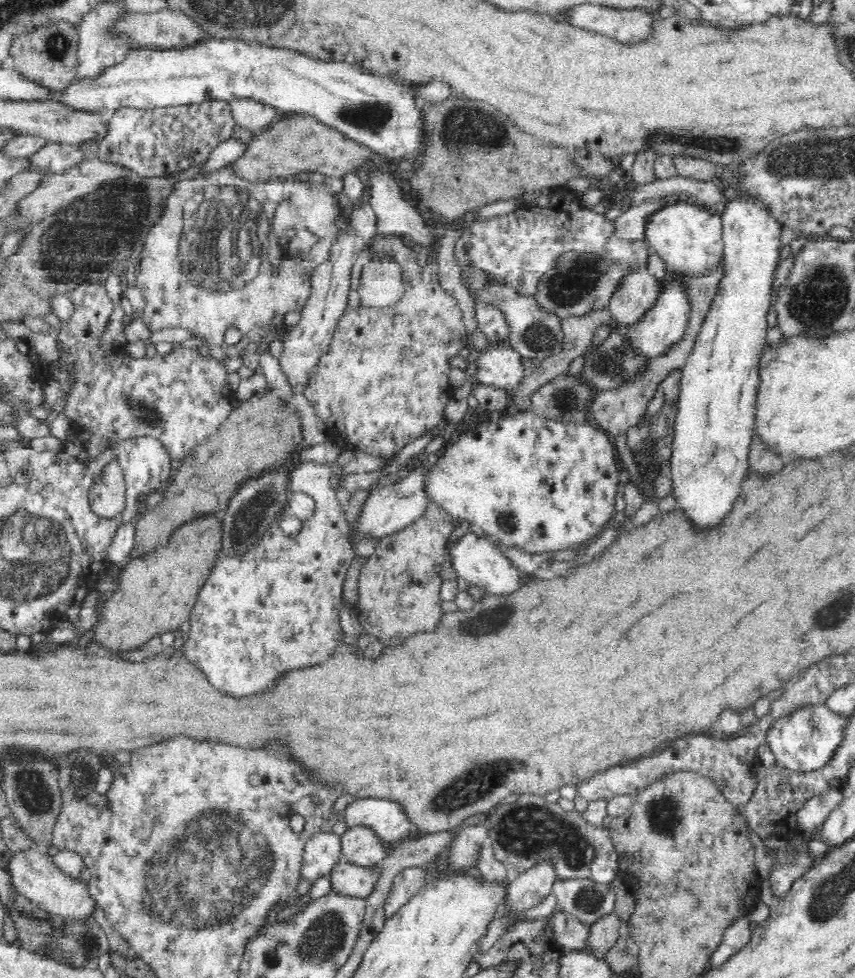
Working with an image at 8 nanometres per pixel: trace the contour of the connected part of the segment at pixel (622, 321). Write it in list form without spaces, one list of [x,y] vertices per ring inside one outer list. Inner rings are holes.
[[[646,270],[627,275],[606,308],[614,325],[635,325],[652,309],[660,297],[662,287],[663,282],[650,276]]]

